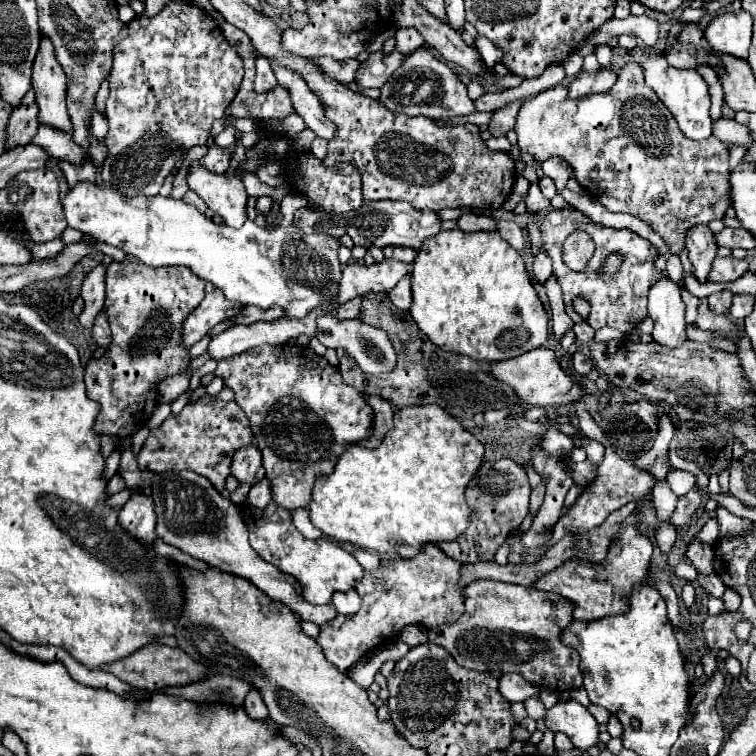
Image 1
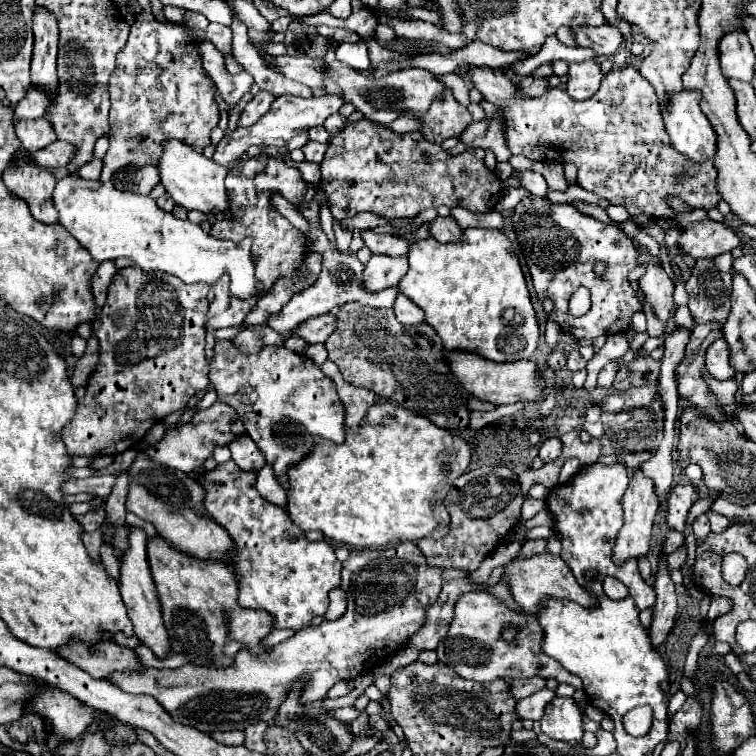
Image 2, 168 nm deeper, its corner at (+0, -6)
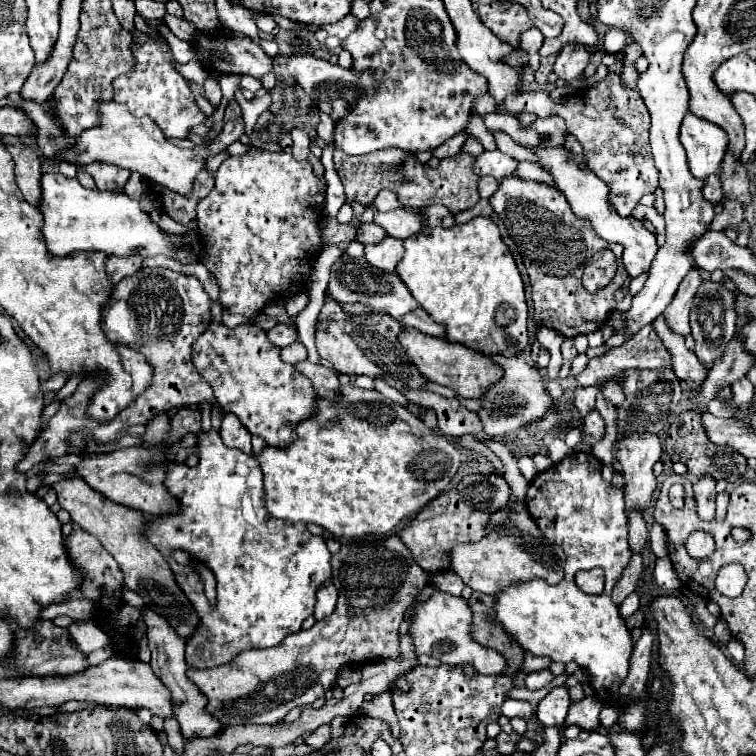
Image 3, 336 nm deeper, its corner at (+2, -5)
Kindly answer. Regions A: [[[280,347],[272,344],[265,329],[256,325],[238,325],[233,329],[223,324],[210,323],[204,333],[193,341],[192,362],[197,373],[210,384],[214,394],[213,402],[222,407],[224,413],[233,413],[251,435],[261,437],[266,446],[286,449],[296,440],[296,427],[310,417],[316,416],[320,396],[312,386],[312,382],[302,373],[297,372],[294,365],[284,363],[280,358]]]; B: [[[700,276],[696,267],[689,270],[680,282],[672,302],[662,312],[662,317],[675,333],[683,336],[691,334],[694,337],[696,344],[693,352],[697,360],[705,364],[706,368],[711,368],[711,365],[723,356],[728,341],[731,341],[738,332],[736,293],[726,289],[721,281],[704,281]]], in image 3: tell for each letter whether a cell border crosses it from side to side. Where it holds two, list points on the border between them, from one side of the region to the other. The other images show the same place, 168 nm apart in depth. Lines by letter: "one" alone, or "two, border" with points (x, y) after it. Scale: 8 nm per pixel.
A: one
B: two, border (702, 279), (696, 289), (688, 314), (691, 333)

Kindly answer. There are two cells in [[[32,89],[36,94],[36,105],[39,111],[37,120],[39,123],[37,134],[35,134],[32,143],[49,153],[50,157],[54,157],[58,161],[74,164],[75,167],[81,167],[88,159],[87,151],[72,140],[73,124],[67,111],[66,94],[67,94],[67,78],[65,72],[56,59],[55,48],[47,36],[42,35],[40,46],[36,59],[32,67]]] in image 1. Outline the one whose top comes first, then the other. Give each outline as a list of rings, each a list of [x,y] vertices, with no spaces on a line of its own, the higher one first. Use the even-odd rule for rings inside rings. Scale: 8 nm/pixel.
[[[44,35],[34,59],[31,84],[36,94],[35,103],[39,108],[39,125],[72,135],[74,127],[66,103],[67,78],[56,59],[51,40]]]
[[[39,125],[32,143],[49,153],[50,157],[74,164],[75,167],[83,166],[88,159],[87,151],[75,144],[70,134],[55,131],[55,128]]]

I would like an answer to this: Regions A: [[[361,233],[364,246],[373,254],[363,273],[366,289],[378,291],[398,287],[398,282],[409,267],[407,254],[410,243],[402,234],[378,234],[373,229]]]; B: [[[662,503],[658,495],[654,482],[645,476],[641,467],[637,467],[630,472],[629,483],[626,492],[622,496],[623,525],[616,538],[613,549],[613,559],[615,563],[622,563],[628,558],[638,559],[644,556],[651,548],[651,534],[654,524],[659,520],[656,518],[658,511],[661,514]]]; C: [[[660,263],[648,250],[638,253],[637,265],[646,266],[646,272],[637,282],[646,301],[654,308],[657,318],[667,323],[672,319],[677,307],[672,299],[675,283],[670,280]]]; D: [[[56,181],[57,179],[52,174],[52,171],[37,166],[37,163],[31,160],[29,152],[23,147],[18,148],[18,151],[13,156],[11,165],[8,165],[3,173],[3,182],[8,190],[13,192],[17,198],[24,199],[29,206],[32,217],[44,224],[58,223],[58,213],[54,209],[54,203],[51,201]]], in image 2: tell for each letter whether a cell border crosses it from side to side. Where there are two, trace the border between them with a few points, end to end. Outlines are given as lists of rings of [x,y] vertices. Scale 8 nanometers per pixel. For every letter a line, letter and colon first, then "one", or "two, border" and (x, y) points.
A: two, border (373, 255), (390, 255), (406, 256)
B: one
C: one
D: one

